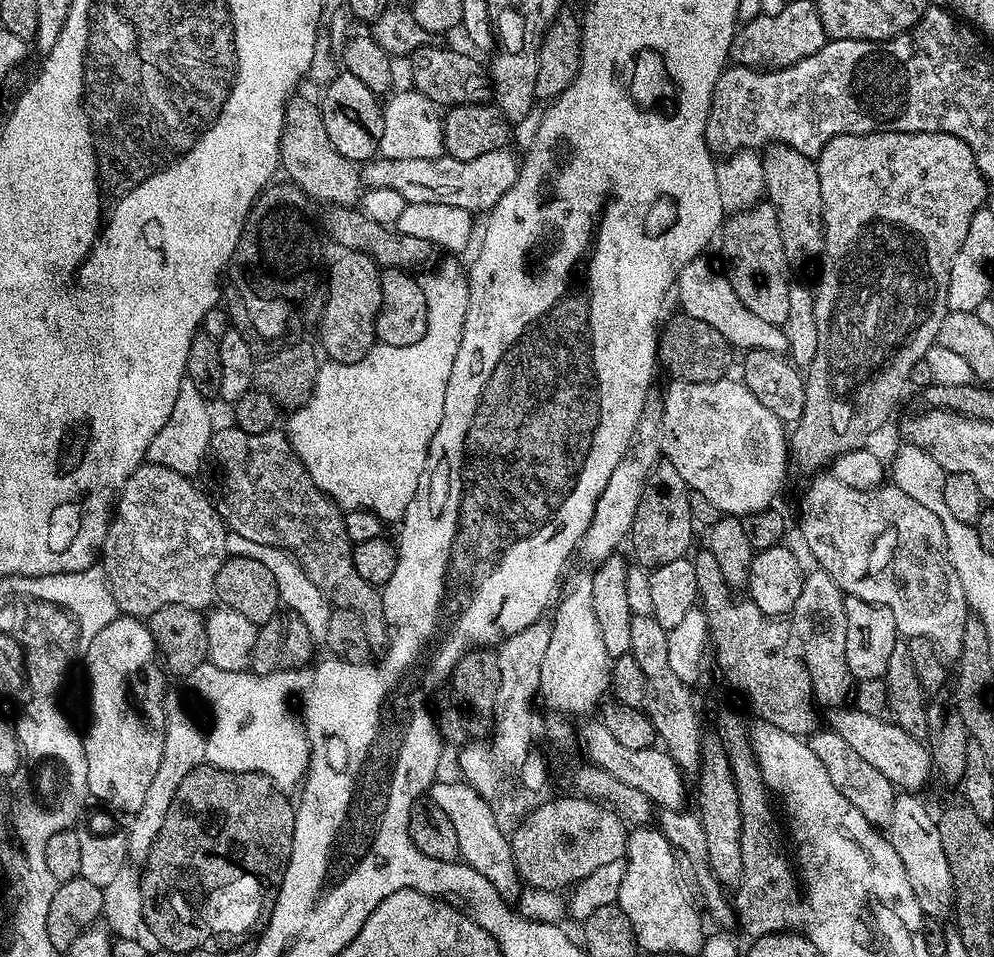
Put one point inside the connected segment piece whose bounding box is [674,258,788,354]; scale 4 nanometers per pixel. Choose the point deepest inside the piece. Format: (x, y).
(705, 294)

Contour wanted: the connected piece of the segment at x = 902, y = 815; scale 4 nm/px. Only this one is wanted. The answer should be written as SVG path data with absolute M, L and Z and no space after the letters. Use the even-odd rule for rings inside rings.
M916 794L897 795L894 802L894 814L890 814L890 822L886 825L886 835L894 846L894 854L902 858L902 866L906 869L906 878L910 878L910 890L914 890L914 898L918 898L918 906L925 917L944 916L954 908L954 889L950 862L946 858L946 850L940 845L940 835L936 829L934 816L924 809L921 797Z

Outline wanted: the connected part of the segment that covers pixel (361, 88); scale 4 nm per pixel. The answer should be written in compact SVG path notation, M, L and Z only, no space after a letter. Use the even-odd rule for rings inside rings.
M341 71L323 85L324 97L318 100L318 111L326 126L326 138L342 154L342 158L353 162L368 162L379 153L382 130L382 104L377 93L370 91L362 78Z

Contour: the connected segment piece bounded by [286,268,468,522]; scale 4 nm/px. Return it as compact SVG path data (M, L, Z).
M452 268L442 269L437 276L432 272L427 272L423 273L425 276L422 276L420 280L420 289L424 291L426 314L428 315L426 330L422 334L422 338L410 346L402 346L401 348L391 348L385 344L374 346L358 362L350 362L349 364L321 363L319 370L316 372L312 397L301 408L295 409L289 415L292 417L288 420L286 435L288 441L292 444L293 451L296 452L296 457L300 459L304 469L308 471L308 477L314 482L314 486L318 486L325 492L345 513L367 510L377 513L381 521L384 522L388 522L388 520L403 521L406 506L410 506L410 502L418 490L418 478L426 466L428 447L442 422L442 406L446 402L446 382L450 378L450 370L454 366L454 358L458 352L458 342L462 340L462 326L464 325L466 302L468 301L468 281L463 271L455 272Z

